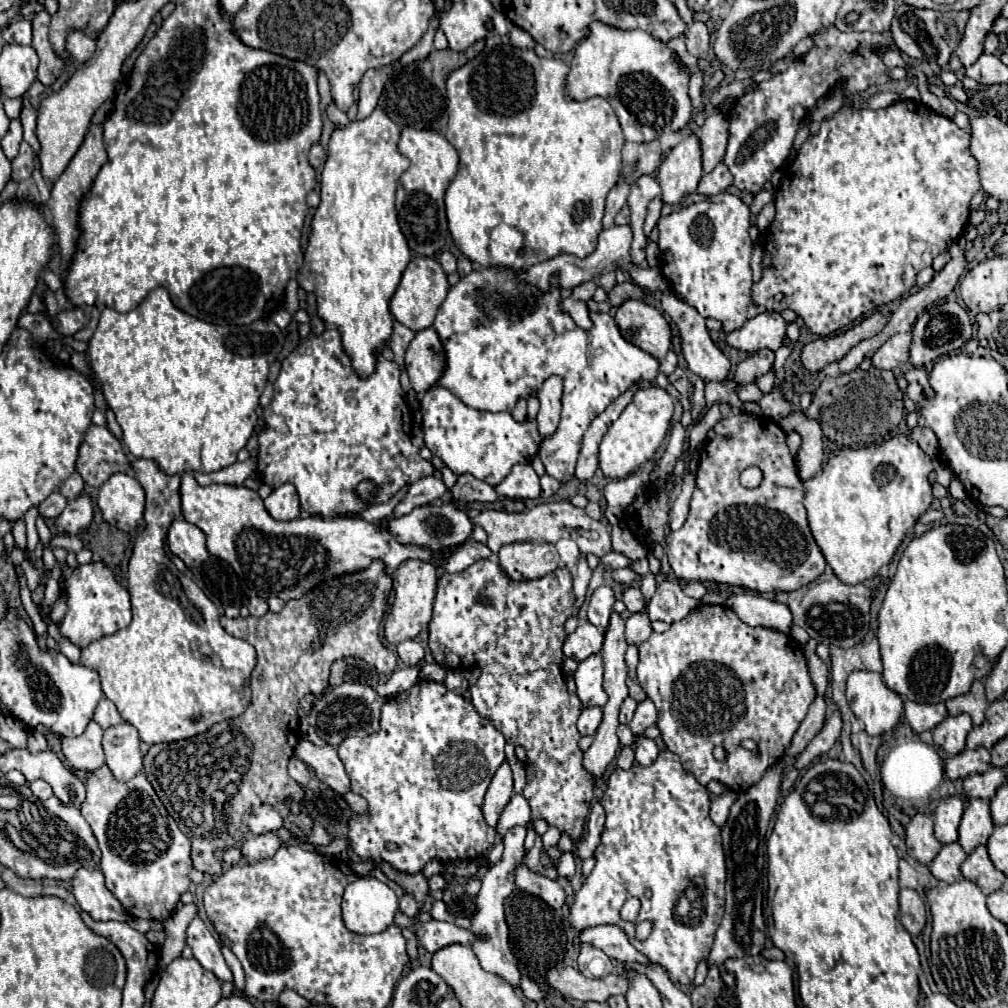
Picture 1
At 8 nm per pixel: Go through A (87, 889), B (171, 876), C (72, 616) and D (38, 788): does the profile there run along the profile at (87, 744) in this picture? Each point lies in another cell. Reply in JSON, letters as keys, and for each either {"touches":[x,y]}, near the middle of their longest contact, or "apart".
{"A":"apart","B":{"touches":[95,768]},"C":"apart","D":"apart"}

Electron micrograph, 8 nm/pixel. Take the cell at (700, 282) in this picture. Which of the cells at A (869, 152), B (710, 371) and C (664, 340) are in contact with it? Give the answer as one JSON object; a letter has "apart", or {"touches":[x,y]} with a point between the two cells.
{"A":{"touches":[753,299]},"B":{"touches":[695,308]},"C":"apart"}

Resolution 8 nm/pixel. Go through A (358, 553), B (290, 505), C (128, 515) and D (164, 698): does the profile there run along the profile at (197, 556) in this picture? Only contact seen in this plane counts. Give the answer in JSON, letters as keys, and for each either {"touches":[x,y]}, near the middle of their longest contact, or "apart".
{"A":{"touches":[202,531]},"B":"apart","C":"apart","D":{"touches":[166,536]}}

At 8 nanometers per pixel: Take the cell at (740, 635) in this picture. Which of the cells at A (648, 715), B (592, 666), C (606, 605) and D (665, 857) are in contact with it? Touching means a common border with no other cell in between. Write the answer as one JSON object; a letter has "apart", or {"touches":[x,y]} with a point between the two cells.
{"A":{"touches":[656,708]},"B":"apart","C":"apart","D":{"touches":[685,767]}}

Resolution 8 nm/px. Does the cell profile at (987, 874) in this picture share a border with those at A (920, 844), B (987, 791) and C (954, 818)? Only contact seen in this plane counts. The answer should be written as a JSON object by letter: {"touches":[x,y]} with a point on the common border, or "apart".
{"A":"apart","B":"apart","C":"apart"}

